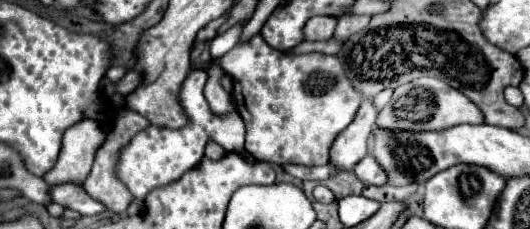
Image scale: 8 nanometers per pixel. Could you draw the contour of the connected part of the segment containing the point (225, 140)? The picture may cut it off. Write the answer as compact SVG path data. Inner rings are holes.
M191 72L179 90L179 104L185 110L187 124L185 128L171 130L163 126L153 126L141 130L131 138L131 142L119 152L117 166L115 166L115 176L127 186L127 190L143 200L153 188L165 186L169 182L175 182L181 178L187 170L195 168L201 158L207 142L217 142L221 144L227 152L243 152L243 140L245 140L245 124L239 114L229 114L229 116L211 116L209 104L203 96L203 88L207 84L209 74L207 72Z

